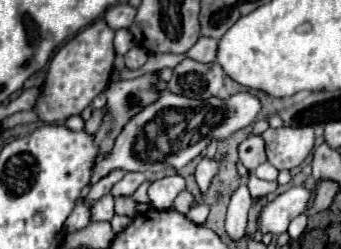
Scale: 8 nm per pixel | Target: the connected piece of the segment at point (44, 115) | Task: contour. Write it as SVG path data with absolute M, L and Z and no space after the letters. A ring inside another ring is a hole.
M96 20L88 28L80 30L70 42L66 42L50 60L46 80L40 88L34 112L38 120L56 124L64 122L68 116L80 114L102 90L106 90L114 66L114 32L104 20Z

